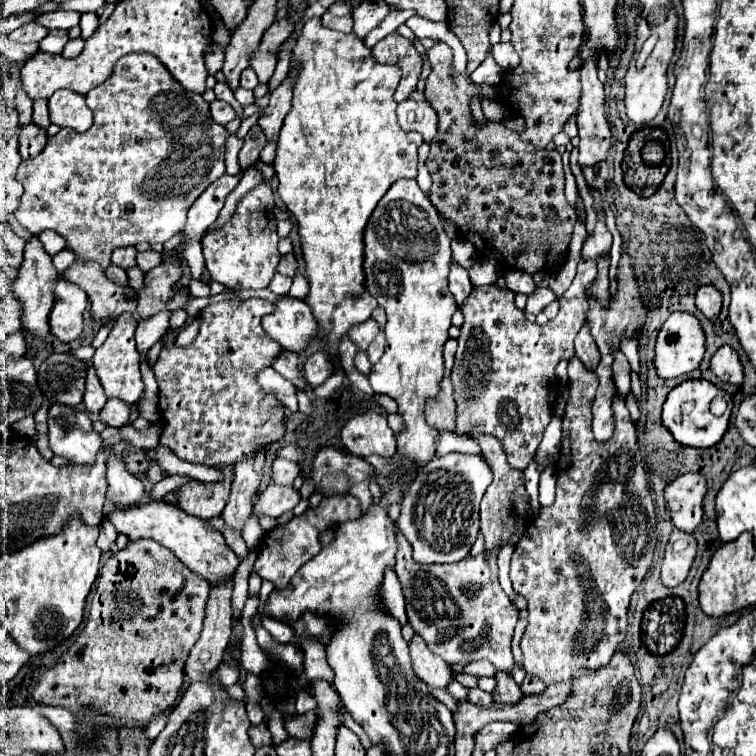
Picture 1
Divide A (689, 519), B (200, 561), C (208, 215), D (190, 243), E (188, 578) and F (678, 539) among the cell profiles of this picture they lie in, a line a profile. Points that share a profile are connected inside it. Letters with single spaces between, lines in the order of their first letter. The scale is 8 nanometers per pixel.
A
B
C D
E
F

